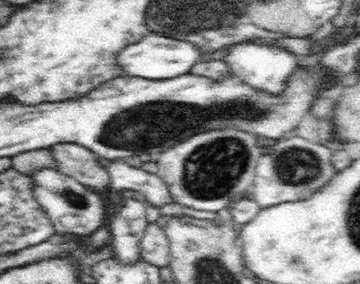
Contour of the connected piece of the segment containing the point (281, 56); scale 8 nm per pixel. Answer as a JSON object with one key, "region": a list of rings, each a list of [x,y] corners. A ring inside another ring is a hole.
{"region":[[[243,40],[241,43],[226,47],[226,49],[222,61],[227,64],[231,73],[242,82],[262,91],[282,91],[286,79],[290,78],[298,66],[297,55],[290,52],[285,45],[275,43],[274,40]]]}

